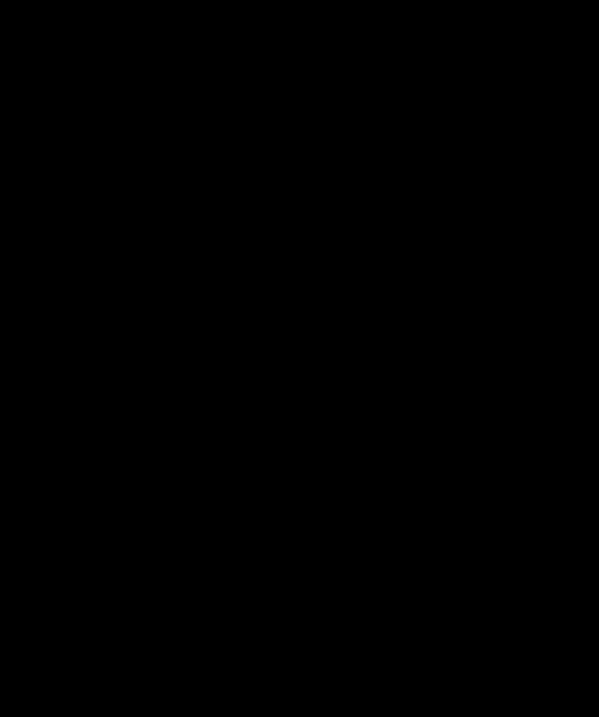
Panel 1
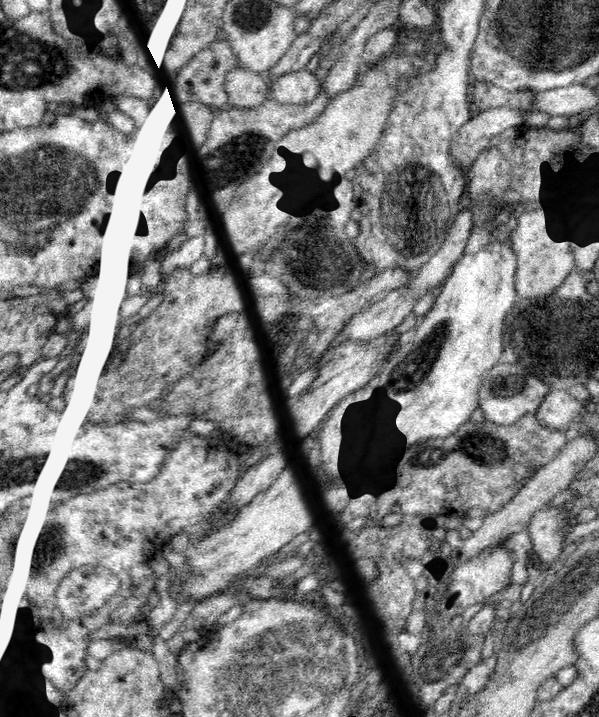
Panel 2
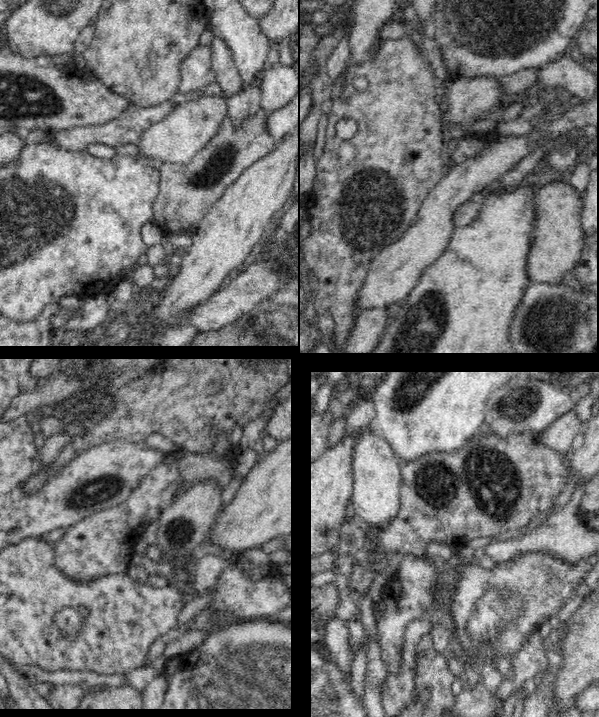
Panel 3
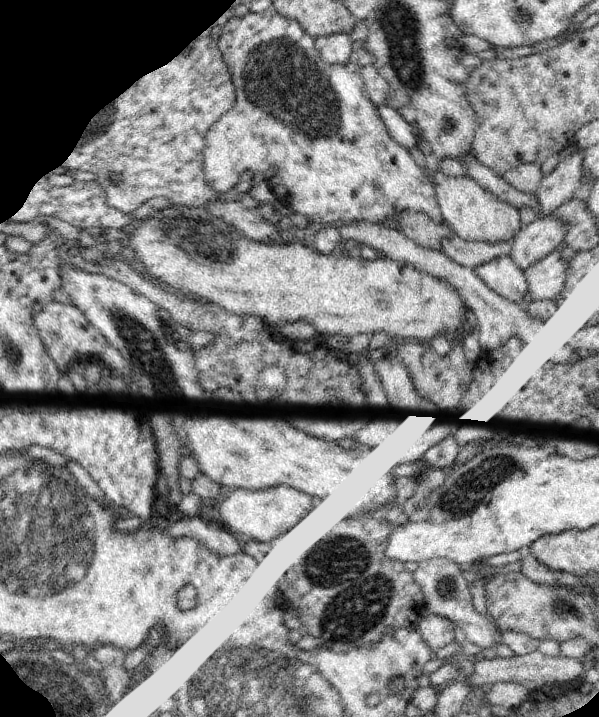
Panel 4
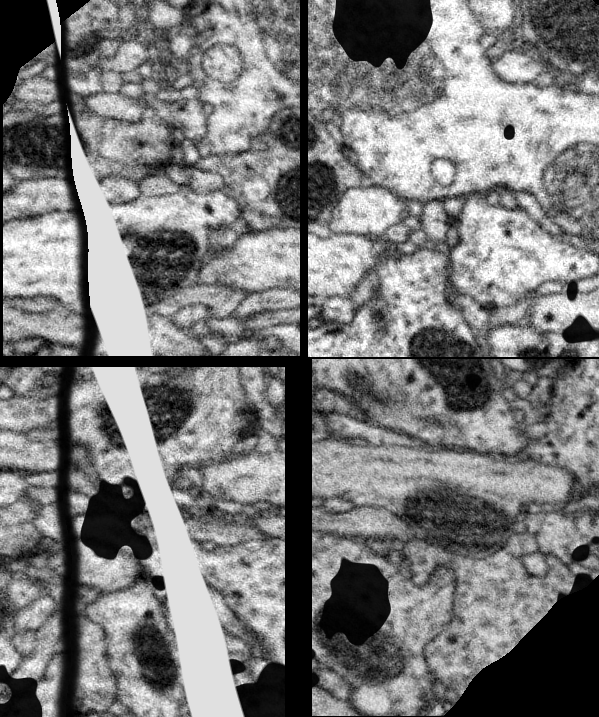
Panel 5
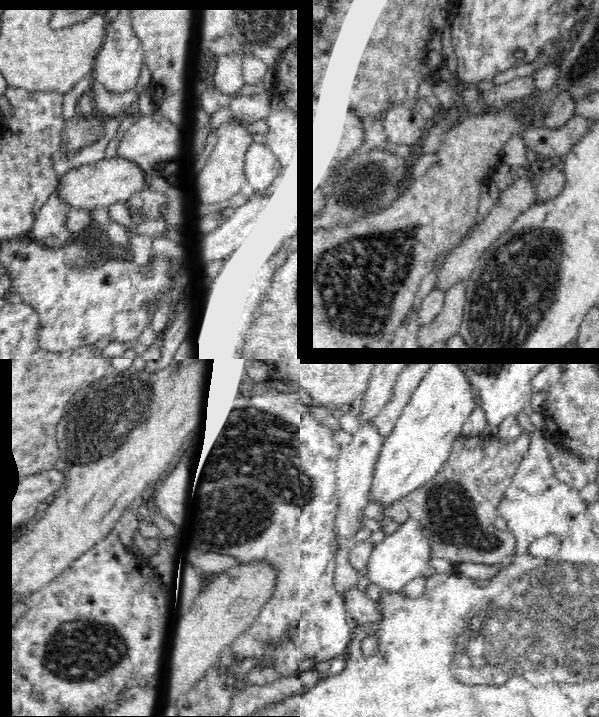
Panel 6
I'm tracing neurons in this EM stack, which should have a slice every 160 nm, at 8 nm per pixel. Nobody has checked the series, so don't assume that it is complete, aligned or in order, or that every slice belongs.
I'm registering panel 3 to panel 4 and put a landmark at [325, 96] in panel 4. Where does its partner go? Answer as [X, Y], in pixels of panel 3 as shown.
[48, 195]

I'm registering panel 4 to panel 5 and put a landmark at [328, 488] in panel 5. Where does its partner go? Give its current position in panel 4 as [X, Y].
[328, 274]

